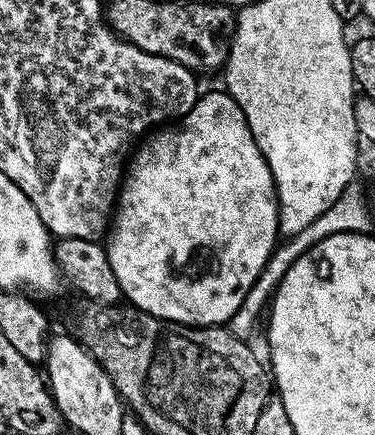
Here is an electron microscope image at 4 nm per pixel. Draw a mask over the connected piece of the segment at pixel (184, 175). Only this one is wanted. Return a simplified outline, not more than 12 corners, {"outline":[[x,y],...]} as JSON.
{"outline":[[226,90],[125,167],[105,246],[126,302],[227,325],[280,242]]}

